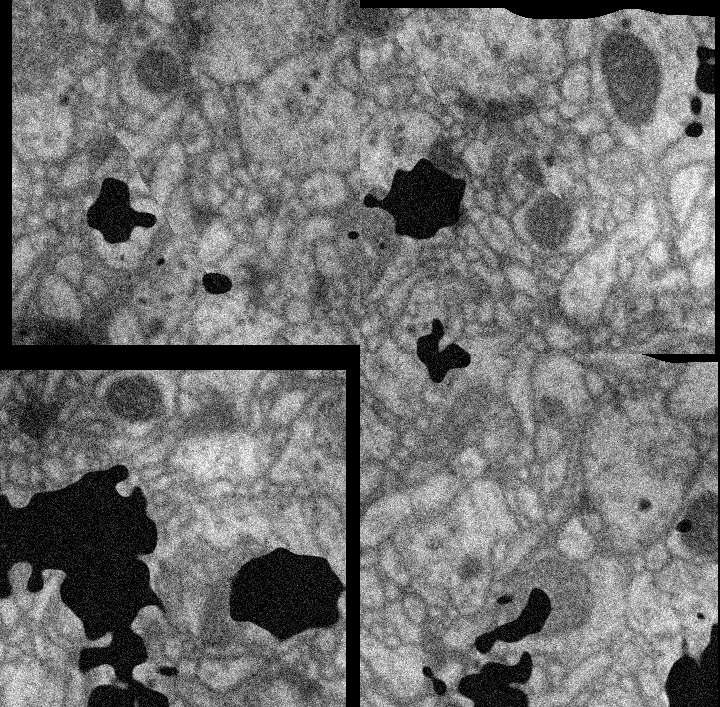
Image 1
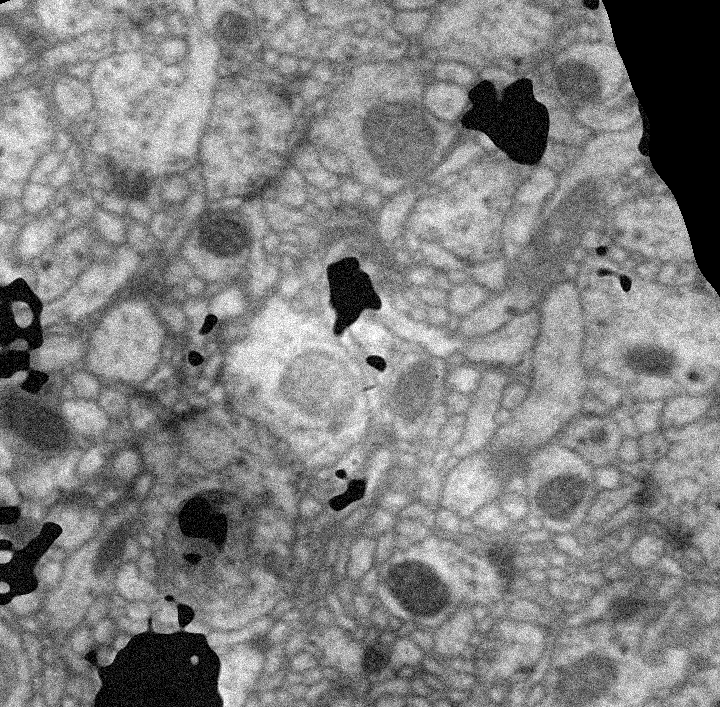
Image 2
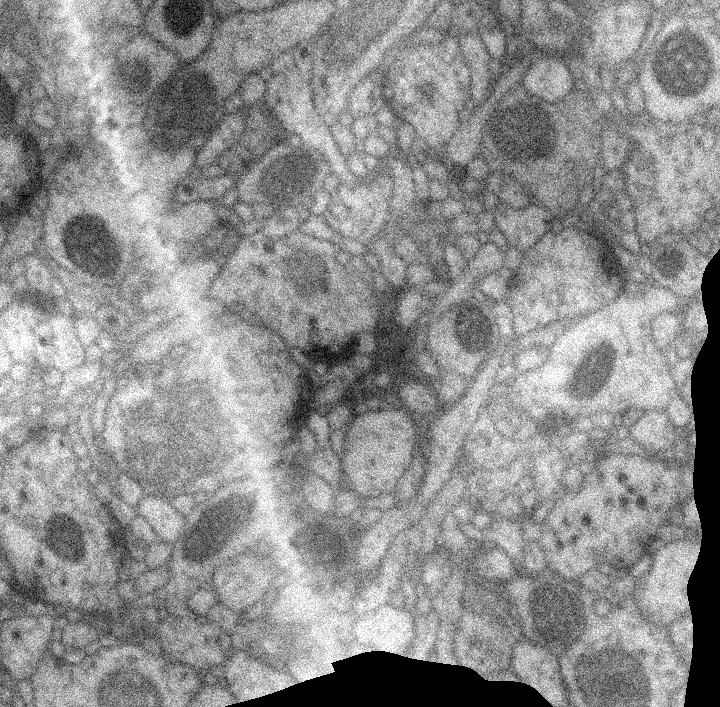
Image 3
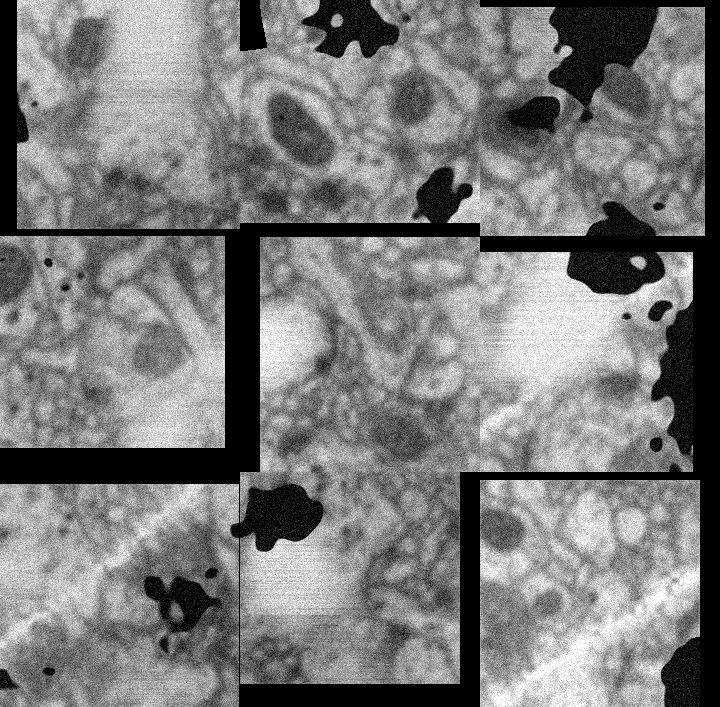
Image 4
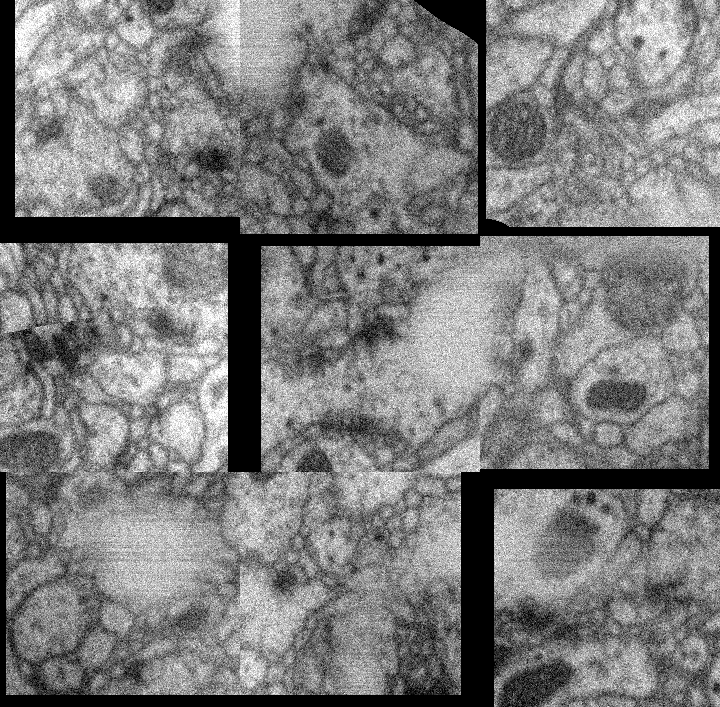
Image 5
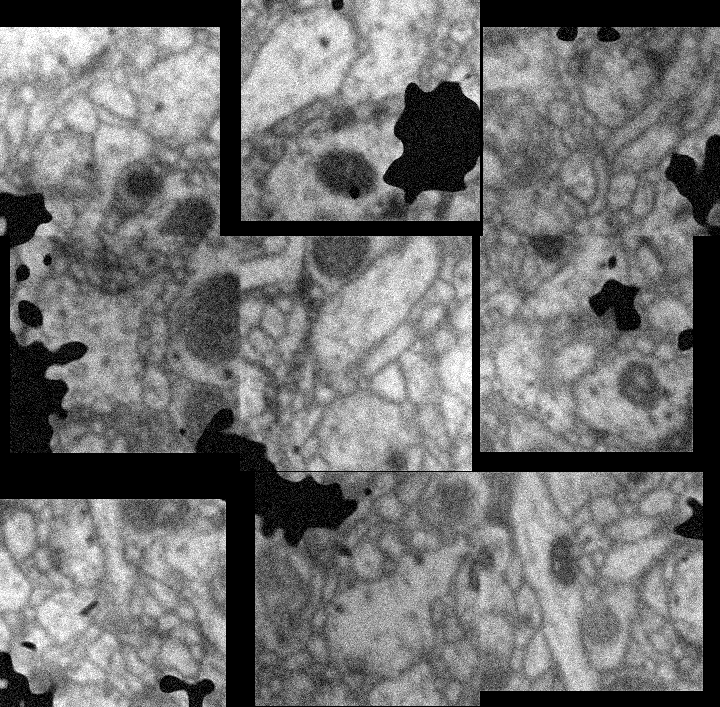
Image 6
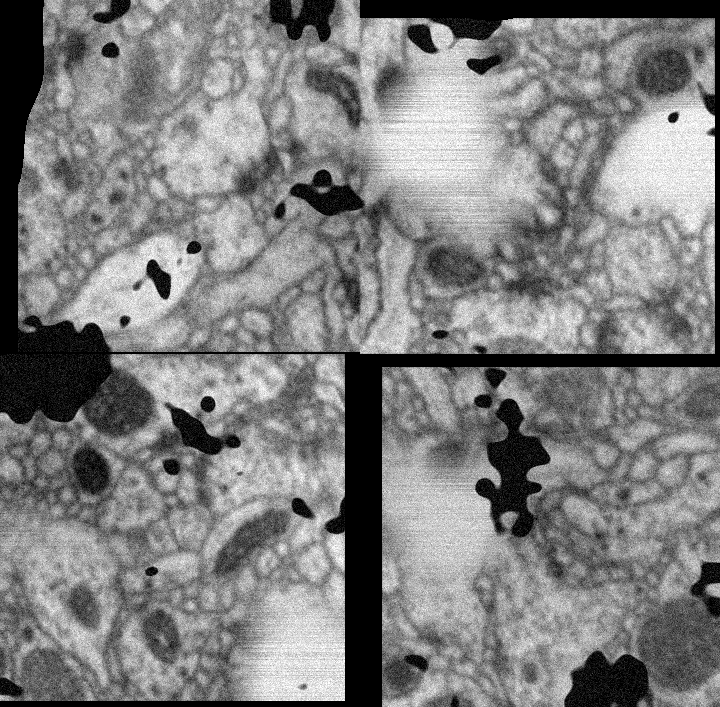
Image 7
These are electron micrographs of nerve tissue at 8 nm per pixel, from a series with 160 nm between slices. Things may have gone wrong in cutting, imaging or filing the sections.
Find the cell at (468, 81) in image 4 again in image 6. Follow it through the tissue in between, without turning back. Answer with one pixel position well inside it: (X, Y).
(215, 676)

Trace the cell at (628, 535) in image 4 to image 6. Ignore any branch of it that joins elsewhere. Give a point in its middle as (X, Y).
(367, 562)

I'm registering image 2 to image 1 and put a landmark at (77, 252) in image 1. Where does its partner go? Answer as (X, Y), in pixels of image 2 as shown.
(119, 382)

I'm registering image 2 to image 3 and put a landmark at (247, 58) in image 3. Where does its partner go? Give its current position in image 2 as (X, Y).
(537, 384)

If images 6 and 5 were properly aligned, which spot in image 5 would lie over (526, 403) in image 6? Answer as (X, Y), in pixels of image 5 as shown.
(442, 158)

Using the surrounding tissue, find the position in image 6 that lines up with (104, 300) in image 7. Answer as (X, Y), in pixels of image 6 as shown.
(287, 79)

